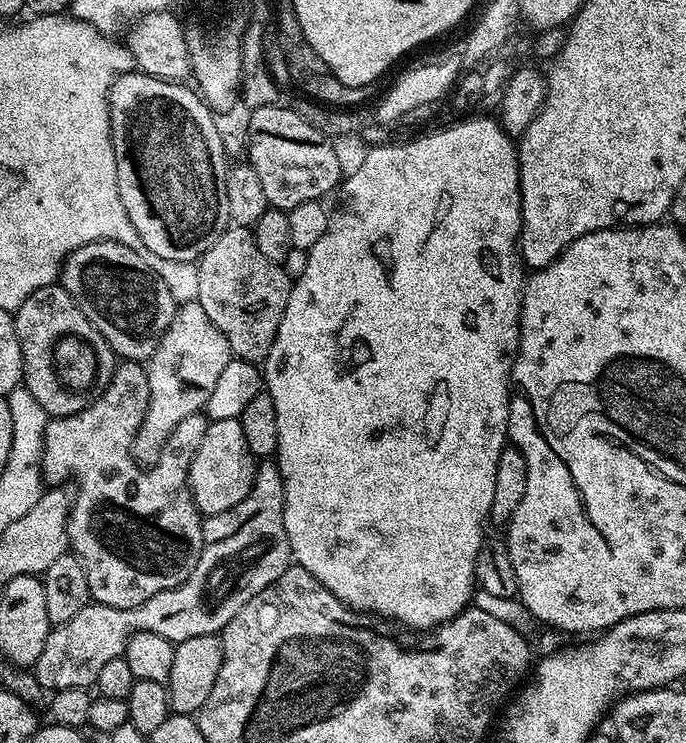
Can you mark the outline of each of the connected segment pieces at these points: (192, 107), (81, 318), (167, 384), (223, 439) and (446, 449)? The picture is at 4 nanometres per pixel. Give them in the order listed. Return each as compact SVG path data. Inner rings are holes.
M133 70L117 76L112 81L112 88L108 92L110 130L112 131L112 145L116 159L114 174L118 178L118 194L122 198L122 206L126 206L126 214L138 234L143 251L158 258L177 260L178 262L199 261L200 256L206 254L206 250L210 250L210 246L214 246L214 242L218 242L218 238L230 224L226 210L226 174L230 164L229 161L224 161L224 140L220 137L220 128L216 125L217 117L212 109L204 103L199 91L193 90L191 87L188 89L188 86L184 82L154 78L145 72Z
M59 282L47 284L34 290L34 294L30 294L30 298L26 298L26 302L22 302L22 306L16 308L14 319L16 337L20 343L22 362L24 363L23 387L28 388L30 394L34 394L38 406L42 406L42 410L46 410L49 417L72 416L75 412L82 411L88 404L84 400L84 396L80 396L80 398L76 398L72 394L64 396L64 392L60 390L60 386L54 380L58 352L56 352L56 344L52 338L56 338L58 334L80 332L80 334L86 334L92 338L92 342L96 344L98 358L100 358L100 380L105 380L102 382L102 386L107 386L110 378L116 373L118 363L116 353L112 351L106 338L102 338L102 334L98 334L98 330L90 322L90 318L86 318L86 314L82 314L78 302L64 289L63 284Z
M191 300L177 307L174 318L170 322L170 326L166 326L154 354L146 361L148 409L135 438L132 440L132 459L137 464L151 466L157 463L161 453L166 450L172 431L186 418L207 409L208 399L211 392L214 391L218 377L222 374L222 369L232 359L234 357L230 350L230 342L226 342L226 334L222 334L222 330L218 330L218 326L214 326L214 322L210 322L210 317L206 314L206 310L202 310L199 300Z
M208 420L202 442L198 442L196 451L192 453L187 471L188 489L201 517L222 514L238 506L238 502L242 502L242 498L246 498L254 486L257 463L257 456L250 446L246 446L246 434L242 434L239 420Z
M476 114L476 115L473 115L473 116L472 116L472 117L471 117L471 118L464 118L464 119L461 119L461 120L460 120L460 121L459 121L459 122L452 122L452 123L449 123L449 124L448 124L448 125L447 125L447 126L440 126L440 127L437 127L437 128L438 128L438 130L437 130L437 132L428 132L428 133L426 133L426 134L425 134L425 136L420 136L420 137L418 137L418 138L417 138L417 140L408 140L408 141L406 141L406 142L405 142L405 144L395 144L395 142L389 142L389 143L387 143L387 144L378 144L378 145L375 145L375 146L372 146L372 147L369 147L369 148L368 148L368 149L367 149L367 151L368 151L368 153L366 153L366 154L365 154L365 156L364 156L364 157L362 157L362 158L361 158L361 160L360 160L360 165L358 165L358 166L357 166L357 168L356 168L356 169L354 169L354 170L353 170L353 172L352 172L352 173L350 173L350 174L349 174L349 176L348 176L348 173L347 173L347 175L345 175L345 176L344 176L344 177L343 177L343 180L342 180L342 183L341 183L341 184L340 184L340 185L339 185L339 188L338 188L338 193L339 193L339 192L340 192L340 205L338 205L338 206L337 206L337 208L336 208L336 212L335 212L335 208L334 208L334 211L333 211L333 212L332 212L332 213L331 213L331 215L329 215L329 218L328 218L328 225L327 225L327 226L326 226L326 234L322 234L322 238L318 238L318 242L314 242L314 246L313 246L313 247L312 247L312 248L309 248L309 249L308 249L308 251L307 251L307 253L308 253L308 257L307 257L307 258L306 258L306 270L302 270L302 274L301 274L301 275L300 275L300 276L297 276L297 277L295 277L295 280L294 280L294 283L293 283L293 286L292 286L292 289L291 289L291 290L290 290L290 298L289 298L289 299L288 299L288 301L287 301L287 302L286 302L286 310L285 310L285 311L284 311L284 313L283 313L283 314L282 314L282 322L278 322L278 334L274 334L274 346L270 346L270 354L269 354L269 355L268 355L268 356L267 356L267 358L265 358L265 359L264 359L264 361L262 361L262 384L263 384L263 387L264 387L264 388L265 388L265 389L266 389L266 391L267 391L267 392L268 392L268 393L269 393L269 394L270 394L270 398L271 398L271 399L272 399L272 401L273 401L273 402L274 402L274 414L275 414L275 415L276 415L276 417L277 417L277 418L278 418L278 446L277 446L277 447L276 447L276 454L275 454L275 457L274 457L274 459L275 459L275 462L276 462L276 467L277 467L277 468L279 468L279 469L280 469L280 473L281 473L281 474L282 474L282 478L283 478L283 479L284 479L284 525L285 525L285 526L286 526L286 534L287 534L287 535L288 535L288 545L289 545L289 546L290 546L290 550L291 550L291 551L292 551L292 560L293 560L293 561L295 561L295 563L298 563L298 564L300 564L300 565L302 565L302 566L303 566L303 568L305 568L305 569L306 569L306 570L310 570L310 574L314 574L314 578L318 578L318 582L322 582L322 586L326 586L326 590L330 590L330 594L334 594L334 595L335 595L335 596L336 596L336 597L337 597L337 598L339 598L339 600L340 600L340 601L342 601L342 603L344 603L344 604L347 604L347 605L348 605L348 607L350 607L350 608L354 608L354 609L356 609L356 611L357 611L357 612L363 612L363 613L365 613L365 614L375 614L375 615L377 615L377 616L379 616L379 617L381 617L381 618L387 618L387 619L388 619L388 620L389 620L389 621L392 621L392 622L395 622L395 620L397 620L397 622L398 622L398 623L400 623L400 624L405 624L405 626L406 626L406 627L408 627L408 628L416 628L416 629L415 629L415 630L431 630L431 629L433 629L433 628L435 628L435 627L436 627L436 625L437 625L437 624L445 624L445 622L446 622L446 621L448 621L448 620L453 620L453 619L454 619L454 617L456 617L456 616L457 616L457 614L459 614L459 612L463 612L463 611L464 611L464 609L465 609L465 608L467 608L467 607L469 607L469 604L470 604L470 601L471 601L471 600L472 600L472 599L473 599L473 596L474 596L474 585L475 585L475 583L476 583L476 575L475 575L475 574L474 574L474 562L475 562L475 561L476 561L476 559L477 559L477 558L478 558L478 550L479 550L479 549L480 549L480 548L481 548L481 547L482 547L482 545L484 545L484 542L485 542L485 539L486 539L486 533L484 533L484 520L485 520L485 524L486 524L486 521L487 521L487 520L488 520L488 519L489 519L489 516L490 516L490 513L491 513L491 510L492 510L492 503L493 503L493 502L494 502L494 474L495 474L495 473L496 473L496 471L497 471L497 470L498 470L498 458L499 458L499 457L500 457L500 451L502 451L502 450L503 450L503 448L504 448L504 447L505 447L505 446L506 446L506 437L507 437L507 435L508 435L508 398L509 398L509 395L510 395L510 377L511 377L511 374L512 374L512 362L513 362L513 360L515 360L515 359L516 359L516 351L517 351L517 350L518 350L518 346L519 346L519 345L520 345L520 300L521 300L521 298L523 298L523 297L524 297L524 282L525 282L525 279L526 279L526 268L525 268L525 265L524 265L524 264L523 264L523 263L522 263L522 261L521 261L521 258L520 258L520 250L519 250L519 247L518 247L518 237L519 237L519 235L520 235L520 157L519 157L519 155L518 155L518 144L517 144L517 141L516 141L516 140L515 140L515 139L513 139L513 137L511 137L511 136L509 136L509 135L508 135L508 133L507 133L507 132L505 132L505 131L504 131L504 127L502 127L502 125L501 125L501 124L500 124L500 121L499 121L499 119L496 119L496 118L493 118L493 117L492 117L492 120L491 120L491 118L490 118L490 117L488 117L488 116L482 116L482 115L484 115L484 114Z

